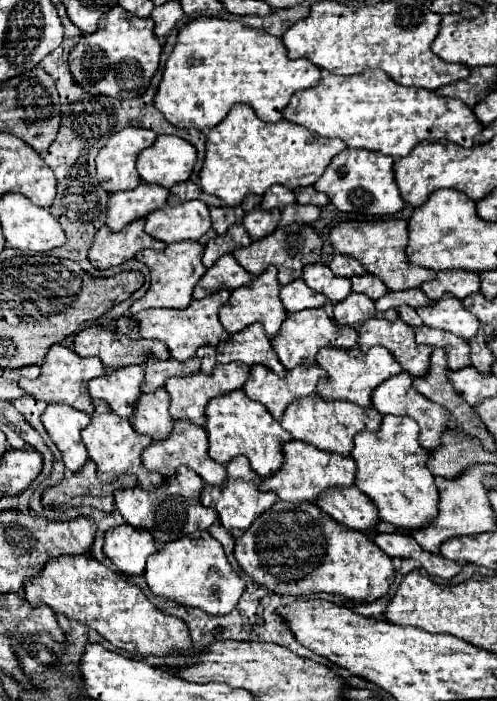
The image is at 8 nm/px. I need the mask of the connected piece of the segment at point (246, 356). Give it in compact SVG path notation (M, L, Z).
M250 324L238 334L232 334L228 340L222 340L216 346L218 364L226 362L244 362L248 366L264 364L274 370L280 378L286 376L286 368L280 364L278 356L270 346L270 338L266 336L262 324Z

